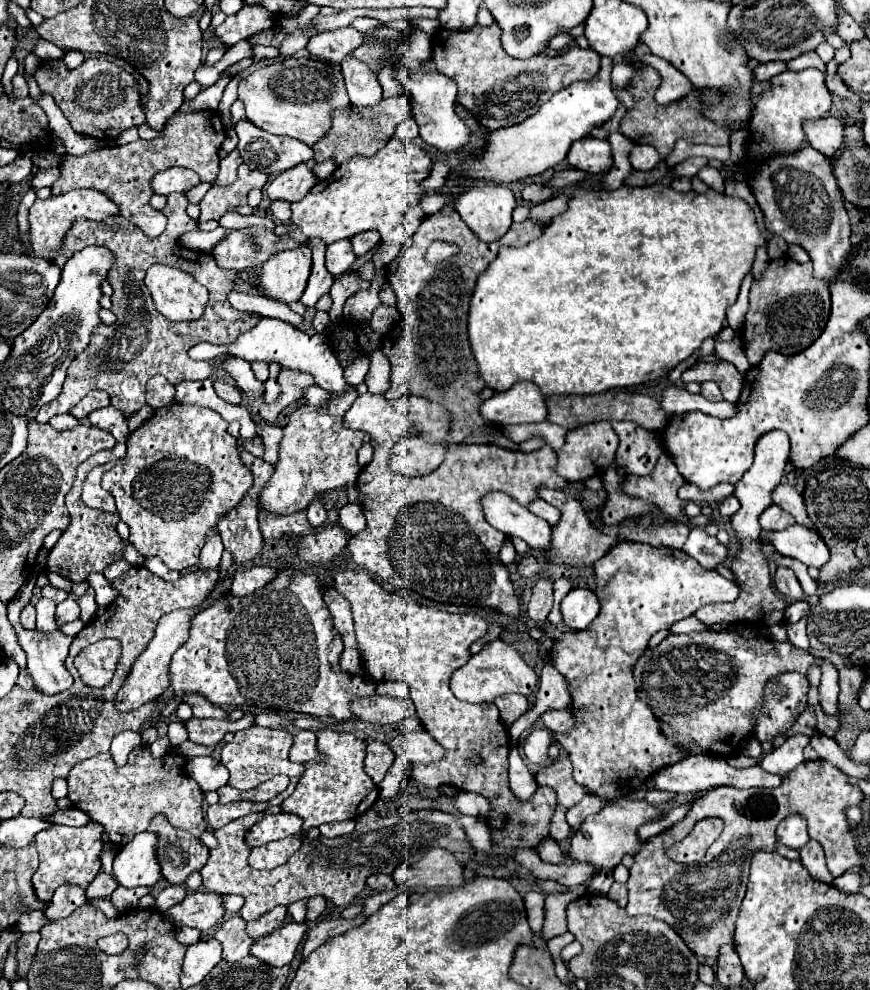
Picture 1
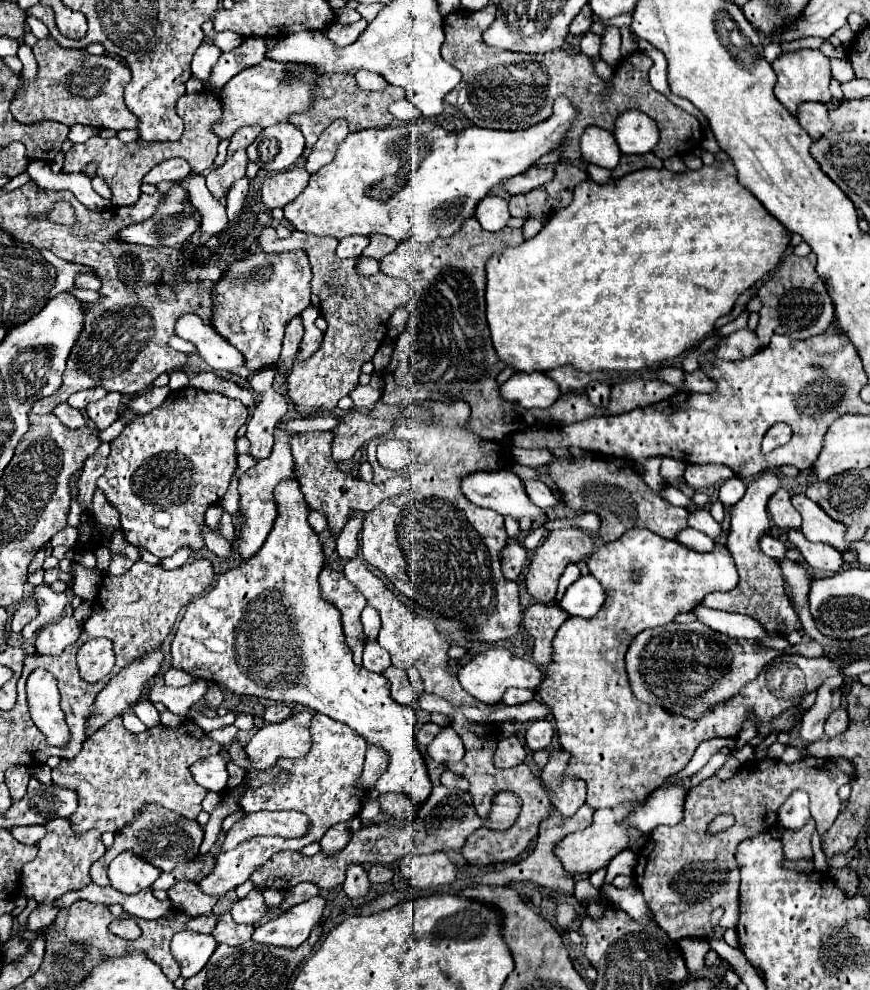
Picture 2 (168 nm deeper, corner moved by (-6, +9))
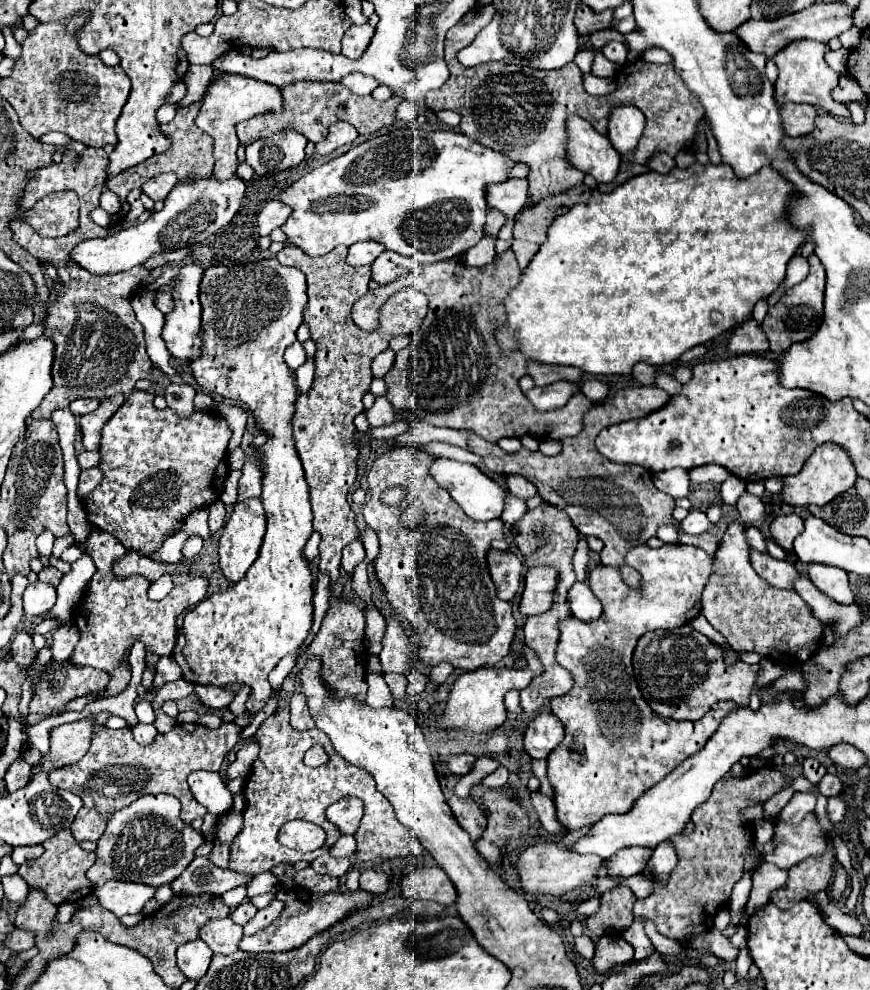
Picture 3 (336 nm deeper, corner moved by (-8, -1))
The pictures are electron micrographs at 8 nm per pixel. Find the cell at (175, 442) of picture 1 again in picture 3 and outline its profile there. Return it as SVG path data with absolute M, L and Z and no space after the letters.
M134 391L104 427L100 443L100 469L104 471L104 479L86 499L82 499L88 521L94 527L114 535L126 551L136 551L150 557L172 535L174 527L192 511L218 501L224 479L228 477L230 437L232 429L228 427L226 417L214 411L194 411L192 417L180 417L178 413L172 413L172 409L156 409L152 403L152 393Z

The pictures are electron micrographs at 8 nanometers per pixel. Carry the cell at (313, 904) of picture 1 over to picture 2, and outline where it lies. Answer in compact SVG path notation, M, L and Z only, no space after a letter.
M298 883L296 887L284 891L284 899L278 905L278 911L288 911L290 907L294 907L294 905L298 905L298 903L302 903L302 901L318 895L318 893L320 893L320 889L314 887L312 883Z

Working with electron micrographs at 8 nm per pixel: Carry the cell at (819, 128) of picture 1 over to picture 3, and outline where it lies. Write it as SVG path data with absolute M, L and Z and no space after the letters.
M788 103L780 107L780 113L782 113L782 127L788 133L788 137L802 137L806 133L812 133L816 121L816 109L812 105Z

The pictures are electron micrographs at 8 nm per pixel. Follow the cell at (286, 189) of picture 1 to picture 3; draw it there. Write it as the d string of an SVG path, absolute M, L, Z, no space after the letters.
M272 199L266 203L266 207L258 213L258 233L270 235L272 229L284 225L286 217L290 217L292 209L290 205L284 205L280 199Z

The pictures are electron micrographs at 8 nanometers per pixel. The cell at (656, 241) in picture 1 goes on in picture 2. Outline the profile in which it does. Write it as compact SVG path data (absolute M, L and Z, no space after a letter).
M718 161L718 165L704 165L698 171L666 171L666 169L640 169L634 173L628 173L620 179L610 179L604 185L594 185L594 181L584 181L576 187L572 203L558 211L550 223L542 227L542 231L524 241L518 247L506 249L498 257L490 257L486 265L486 315L490 325L492 343L496 347L498 357L514 367L516 371L532 373L532 371L550 371L554 367L562 365L574 365L584 373L590 371L638 371L642 367L650 367L654 363L660 363L664 359L678 357L682 351L686 351L692 343L704 339L712 327L714 321L722 315L728 315L734 309L734 303L738 301L742 291L748 291L752 285L756 285L760 279L764 279L768 273L772 273L790 245L790 231L776 221L766 207L750 195L746 187L742 187L736 179L736 169L730 161Z

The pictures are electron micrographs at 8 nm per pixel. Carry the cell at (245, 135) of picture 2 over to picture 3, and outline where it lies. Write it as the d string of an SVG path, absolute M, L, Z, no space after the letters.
M292 83L282 87L284 95L284 111L282 113L268 113L268 115L258 115L248 121L242 121L236 125L240 145L248 147L252 141L258 137L270 137L274 133L294 129L300 135L304 135L308 141L318 143L328 135L328 127L336 121L346 121L358 129L360 135L372 135L380 131L382 127L390 127L394 123L394 111L398 103L402 101L400 97L392 95L388 101L376 101L370 95L360 97L346 89L342 83Z

